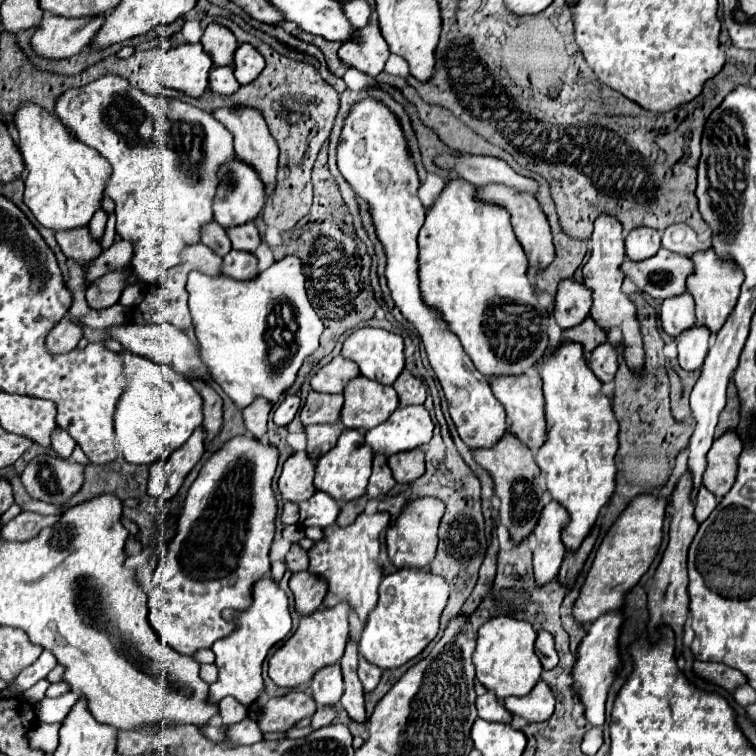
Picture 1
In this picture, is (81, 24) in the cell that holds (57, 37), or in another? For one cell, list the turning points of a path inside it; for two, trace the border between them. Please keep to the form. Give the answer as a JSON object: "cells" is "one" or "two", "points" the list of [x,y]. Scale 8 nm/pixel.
{"cells":"one","points":[[69,26]]}

